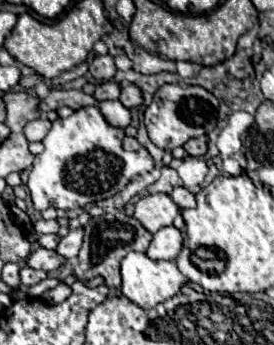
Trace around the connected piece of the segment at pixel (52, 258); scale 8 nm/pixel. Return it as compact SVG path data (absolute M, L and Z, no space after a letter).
M38 247L30 257L28 257L28 267L32 269L42 269L46 273L56 271L58 267L62 267L66 263L66 259L62 255L58 255L56 251L48 251L44 247Z

